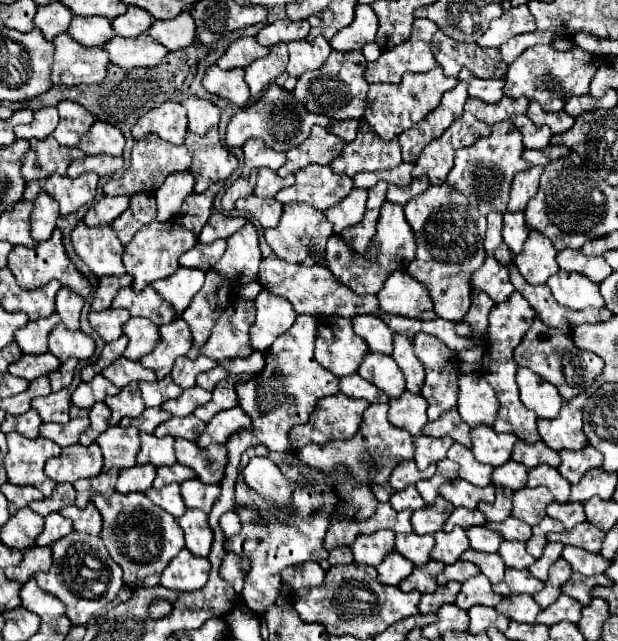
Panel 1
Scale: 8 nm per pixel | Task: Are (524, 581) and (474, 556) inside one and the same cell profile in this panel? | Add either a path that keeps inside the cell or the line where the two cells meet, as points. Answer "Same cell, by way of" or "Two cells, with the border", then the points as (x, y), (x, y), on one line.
Two cells, with the border (492, 584), (497, 584), (503, 581), (506, 568)

